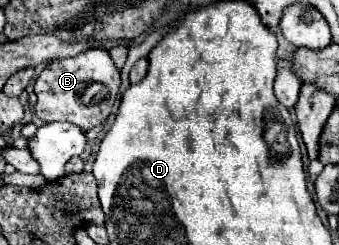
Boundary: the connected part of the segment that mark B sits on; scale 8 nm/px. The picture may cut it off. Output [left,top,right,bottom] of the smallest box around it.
[35,48,119,130]

